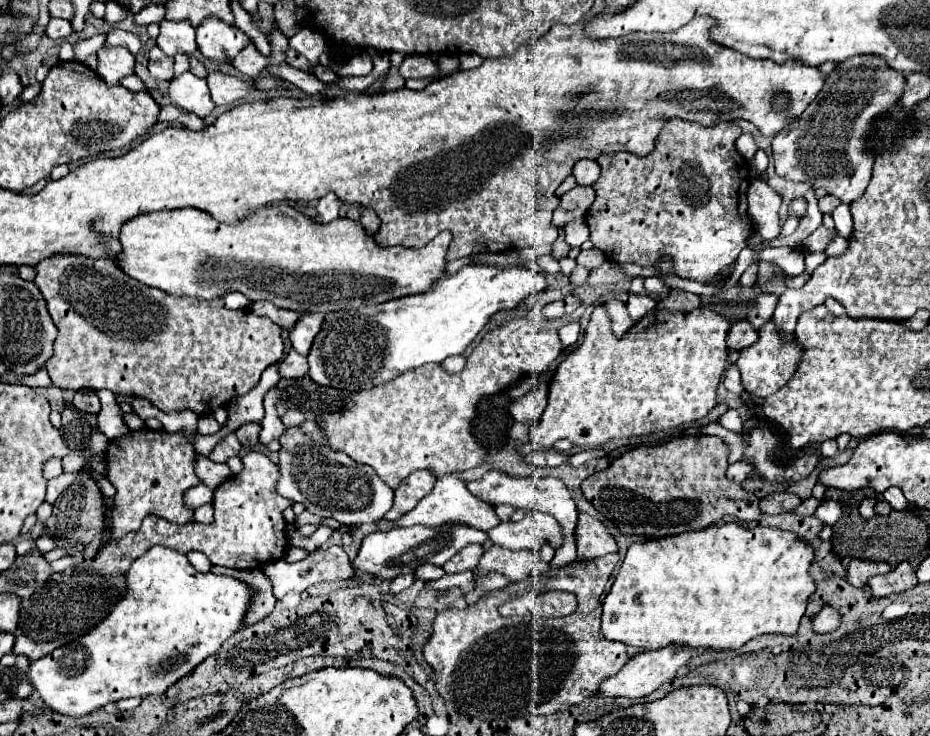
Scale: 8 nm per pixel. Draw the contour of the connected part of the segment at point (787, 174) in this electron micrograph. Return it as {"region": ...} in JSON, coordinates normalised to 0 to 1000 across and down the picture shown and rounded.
{"region":[[[919,76],[904,84],[891,103],[868,149],[831,188],[831,217],[838,239],[853,247],[868,247],[898,264],[904,274],[915,277],[928,266],[937,245],[939,209],[932,182],[939,163],[958,149],[973,117],[973,103],[958,95],[947,79]]]}

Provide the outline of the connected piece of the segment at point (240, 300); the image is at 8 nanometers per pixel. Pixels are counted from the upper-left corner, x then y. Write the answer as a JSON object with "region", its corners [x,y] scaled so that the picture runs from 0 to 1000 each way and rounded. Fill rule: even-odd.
{"region":[[[242,399],[240,410],[248,421],[266,421],[266,418],[270,418],[270,410],[261,399]]]}

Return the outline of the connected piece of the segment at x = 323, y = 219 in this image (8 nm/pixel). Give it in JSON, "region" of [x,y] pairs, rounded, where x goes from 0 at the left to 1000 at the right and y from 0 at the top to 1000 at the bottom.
{"region":[[[352,264],[343,272],[341,277],[341,293],[339,293],[339,302],[343,304],[352,304],[360,296],[365,296],[365,283],[367,283],[367,274],[360,269],[360,264]]]}

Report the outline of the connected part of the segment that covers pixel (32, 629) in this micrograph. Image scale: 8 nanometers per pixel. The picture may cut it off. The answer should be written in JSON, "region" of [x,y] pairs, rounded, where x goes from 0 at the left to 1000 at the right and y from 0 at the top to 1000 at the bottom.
{"region":[[[274,611],[261,620],[261,630],[263,636],[259,644],[244,649],[231,666],[231,709],[203,709],[192,715],[171,701],[158,701],[149,720],[139,723],[128,734],[117,734],[100,758],[87,761],[83,769],[72,772],[70,777],[55,780],[46,799],[38,802],[33,813],[23,818],[20,848],[14,859],[14,889],[25,889],[31,897],[40,897],[100,856],[137,802],[134,783],[141,766],[167,739],[175,739],[195,753],[212,747],[227,758],[229,766],[235,764],[235,769],[255,774],[274,774],[285,764],[304,758],[311,745],[304,693],[311,690],[313,682],[296,671],[296,655],[300,649],[298,633],[285,617]]]}

